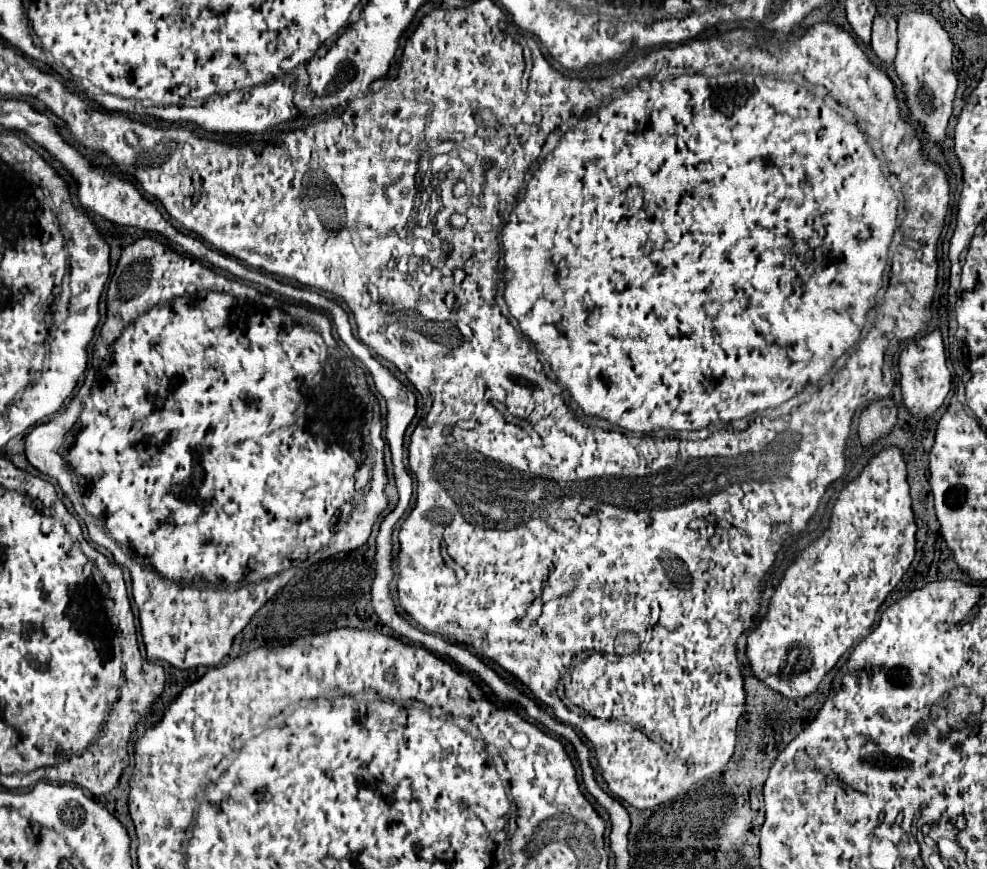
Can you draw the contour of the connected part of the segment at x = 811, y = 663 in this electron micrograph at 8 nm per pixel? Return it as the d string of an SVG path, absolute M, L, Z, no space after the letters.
M890 446L876 454L862 474L840 492L830 518L830 528L810 544L808 550L798 554L796 564L786 570L776 588L768 614L749 632L746 655L758 680L766 682L786 698L804 698L816 690L820 680L836 666L844 652L868 636L880 604L902 580L916 552L916 522L908 490L902 454L898 448Z

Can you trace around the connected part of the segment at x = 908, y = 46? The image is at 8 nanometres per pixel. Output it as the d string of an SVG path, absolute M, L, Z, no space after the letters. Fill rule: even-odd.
M910 10L900 14L898 18L898 54L896 54L896 72L906 90L906 102L910 108L912 120L924 124L926 134L934 142L942 142L946 134L948 120L952 116L954 92L958 86L954 64L952 64L954 44L944 30L944 26L936 20L932 12L926 10Z

